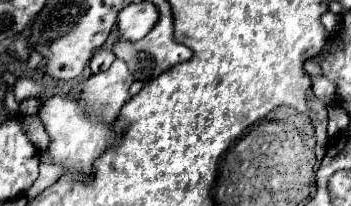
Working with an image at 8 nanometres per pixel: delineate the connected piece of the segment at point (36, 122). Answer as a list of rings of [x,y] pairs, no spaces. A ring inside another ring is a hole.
[[[37,114],[24,116],[23,128],[31,143],[41,151],[47,149],[50,140]]]

